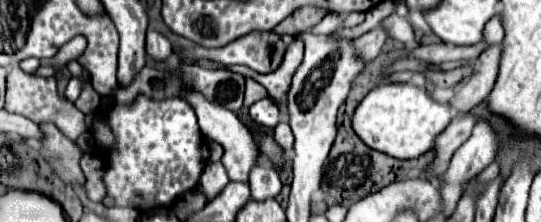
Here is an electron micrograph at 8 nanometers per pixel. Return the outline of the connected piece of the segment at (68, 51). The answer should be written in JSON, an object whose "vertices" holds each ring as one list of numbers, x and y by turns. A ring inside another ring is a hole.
{"vertices":[[76,36,63,47,61,47,58,53,50,59,42,59,41,65,53,65,53,67,66,66,69,60,74,60,87,46,87,40,83,36]]}

